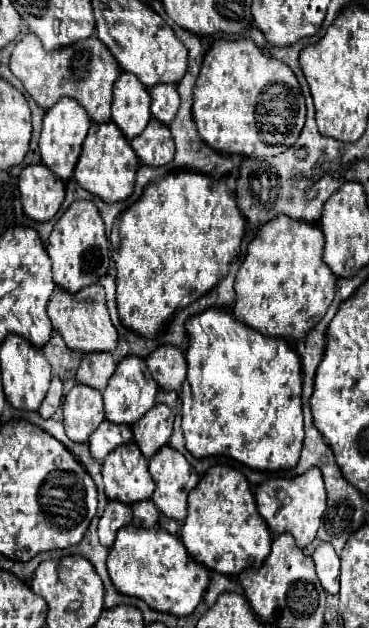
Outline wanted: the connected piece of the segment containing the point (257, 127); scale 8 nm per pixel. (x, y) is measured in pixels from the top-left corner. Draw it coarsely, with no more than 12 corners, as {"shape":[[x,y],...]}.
{"shape":[[216,40],[192,118],[214,150],[276,156],[306,120],[290,70]]}

